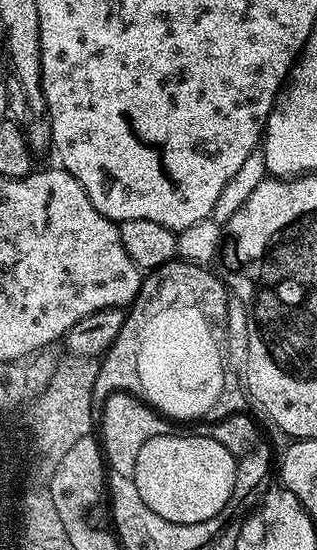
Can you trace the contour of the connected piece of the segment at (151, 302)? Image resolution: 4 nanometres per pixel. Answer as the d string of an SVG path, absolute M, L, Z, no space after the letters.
M175 258L143 277L116 341L101 357L93 409L101 409L111 394L126 392L176 422L200 418L213 410L224 382L223 345L214 337L214 322L229 325L230 295L225 281L210 270Z

